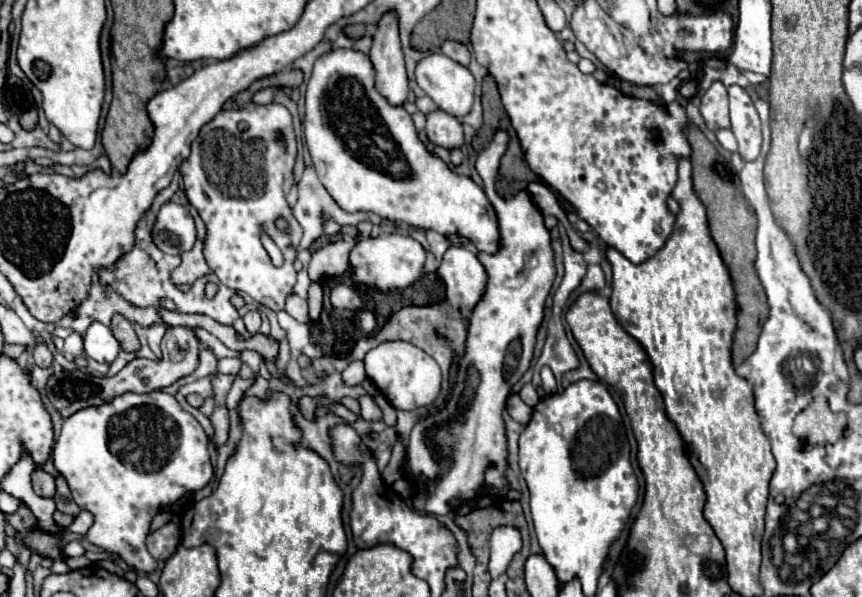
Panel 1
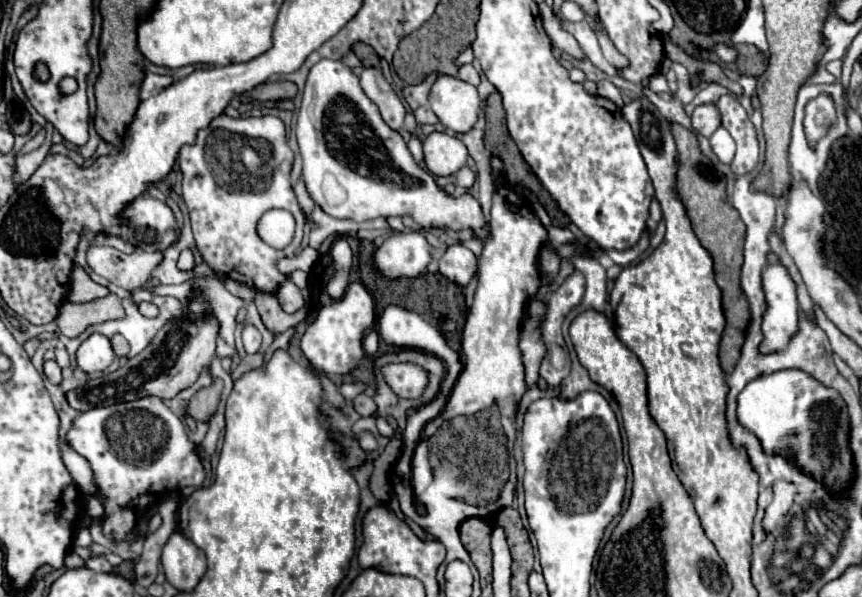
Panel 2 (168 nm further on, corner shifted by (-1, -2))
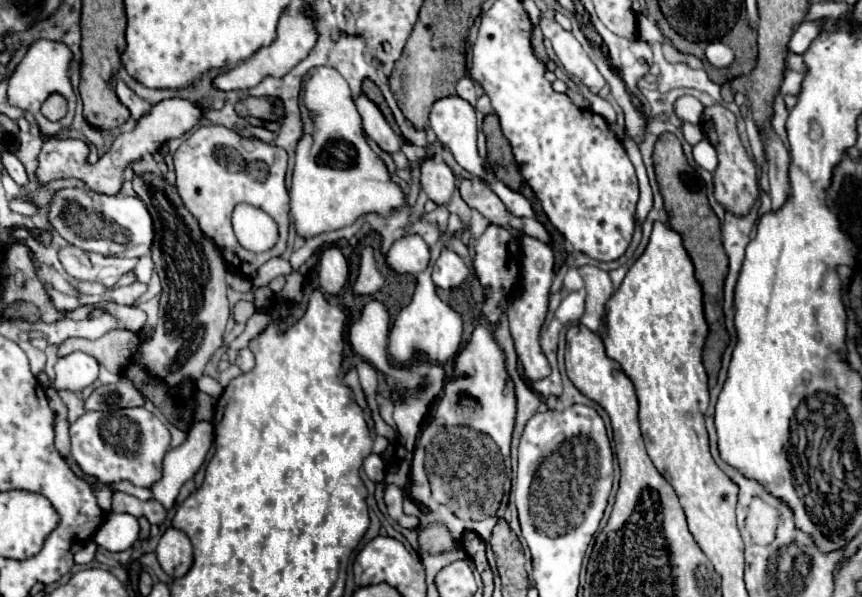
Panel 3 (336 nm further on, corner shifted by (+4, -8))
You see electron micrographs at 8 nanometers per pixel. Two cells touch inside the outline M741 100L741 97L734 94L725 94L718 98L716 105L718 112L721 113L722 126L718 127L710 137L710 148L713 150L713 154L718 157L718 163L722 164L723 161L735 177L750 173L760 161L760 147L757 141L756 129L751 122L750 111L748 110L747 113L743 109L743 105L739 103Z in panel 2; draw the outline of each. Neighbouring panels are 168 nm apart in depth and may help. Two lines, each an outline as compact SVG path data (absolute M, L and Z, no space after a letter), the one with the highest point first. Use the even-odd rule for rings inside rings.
M725 94L716 101L718 112L721 113L722 127L730 133L736 144L733 161L728 165L735 177L750 173L760 161L756 129L751 122L750 111L747 113L739 103L741 100L741 97L734 94Z
M718 127L718 129L710 137L710 148L713 154L718 157L718 163L725 163L725 166L731 164L734 154L736 152L736 144L734 144L733 137L730 133L726 132L725 127Z

